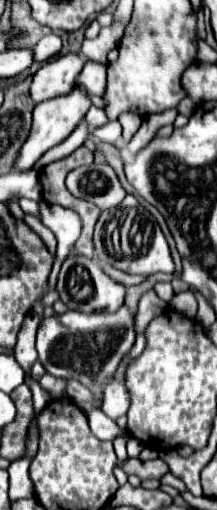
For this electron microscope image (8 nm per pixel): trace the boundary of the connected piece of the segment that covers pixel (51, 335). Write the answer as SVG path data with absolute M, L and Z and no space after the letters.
M121 305L115 313L81 313L67 311L57 317L43 319L37 331L39 361L53 377L77 379L83 383L93 399L103 401L105 381L115 375L123 355L135 343L135 313Z

